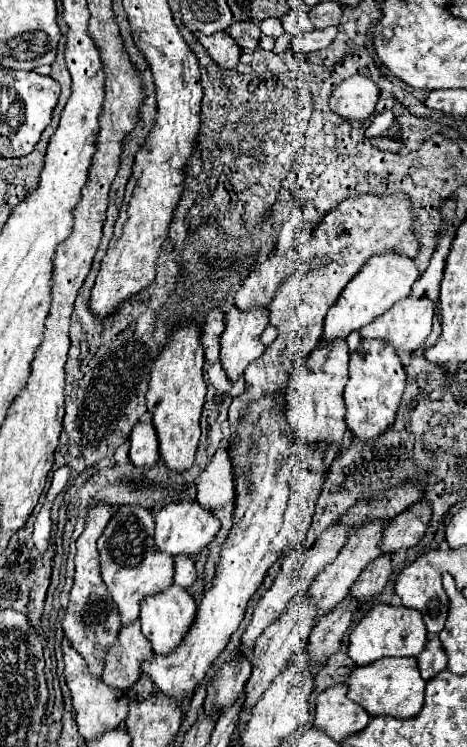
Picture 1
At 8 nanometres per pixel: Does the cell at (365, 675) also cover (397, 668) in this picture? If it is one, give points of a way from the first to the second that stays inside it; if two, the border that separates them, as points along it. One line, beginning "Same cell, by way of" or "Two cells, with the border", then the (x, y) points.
Same cell, by way of (381, 673)

